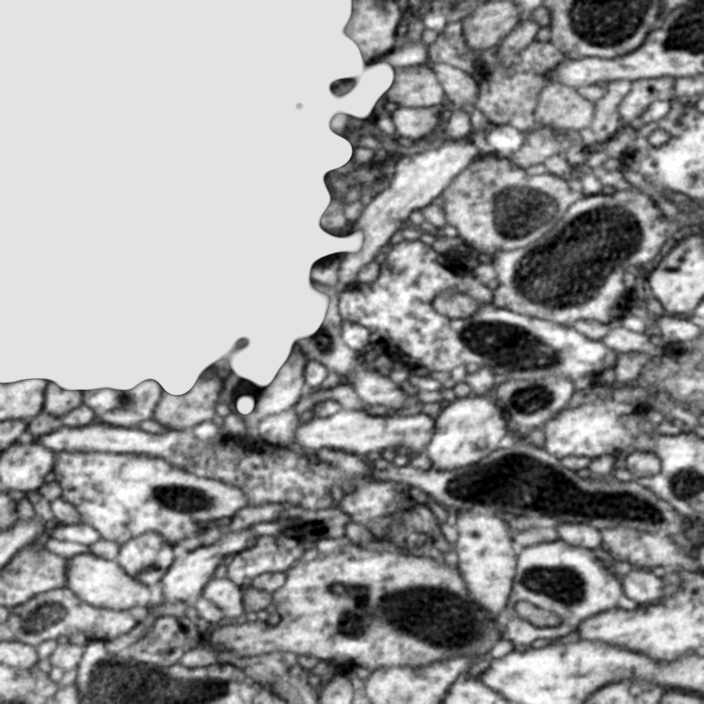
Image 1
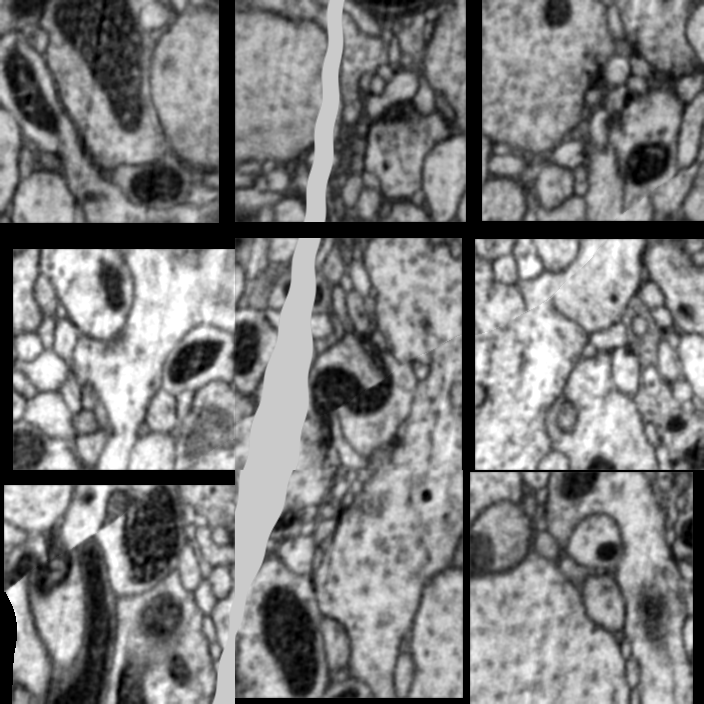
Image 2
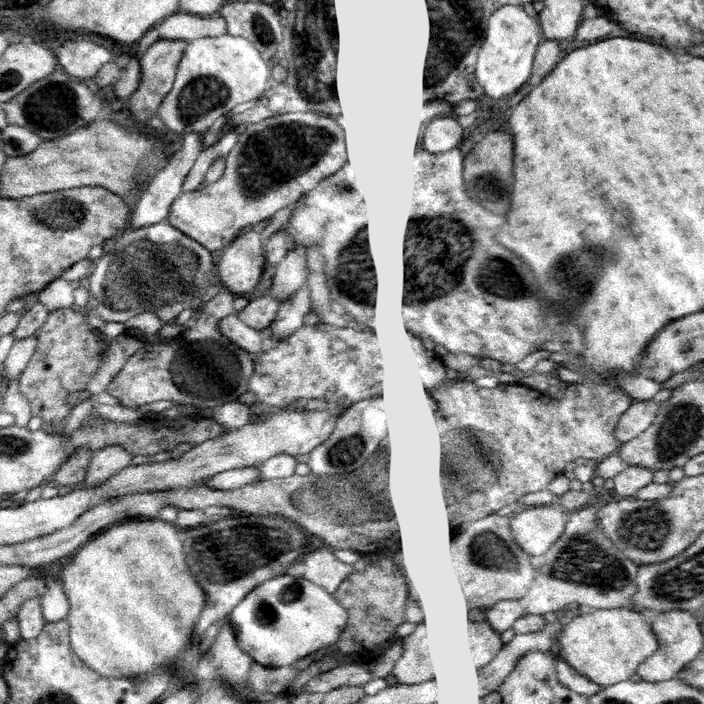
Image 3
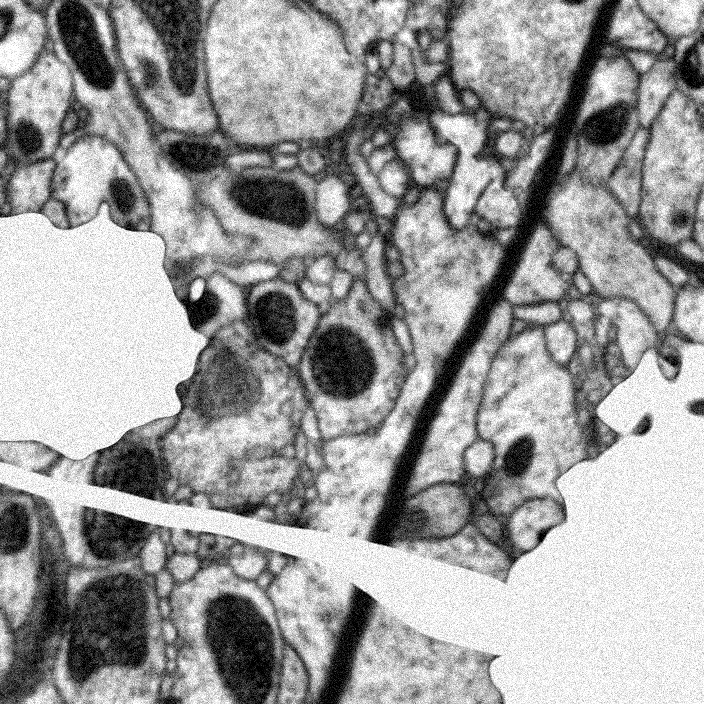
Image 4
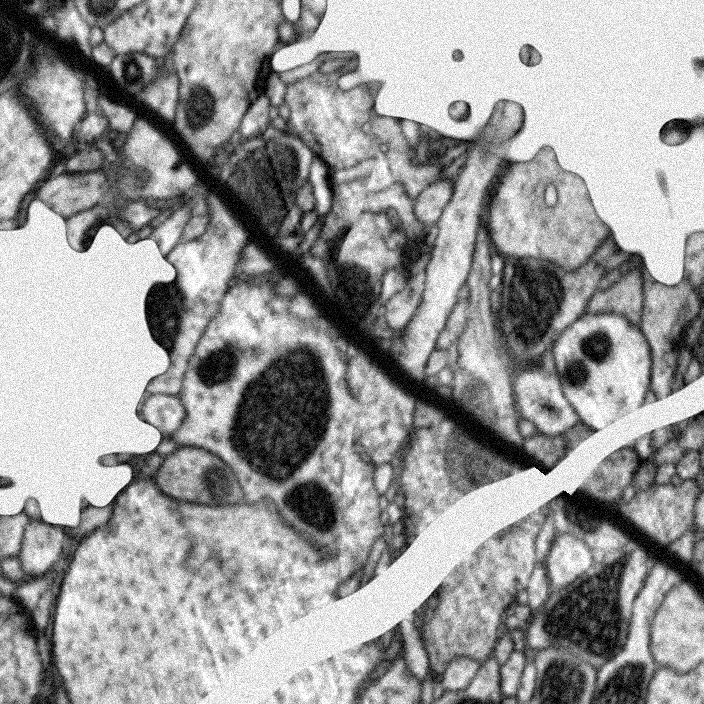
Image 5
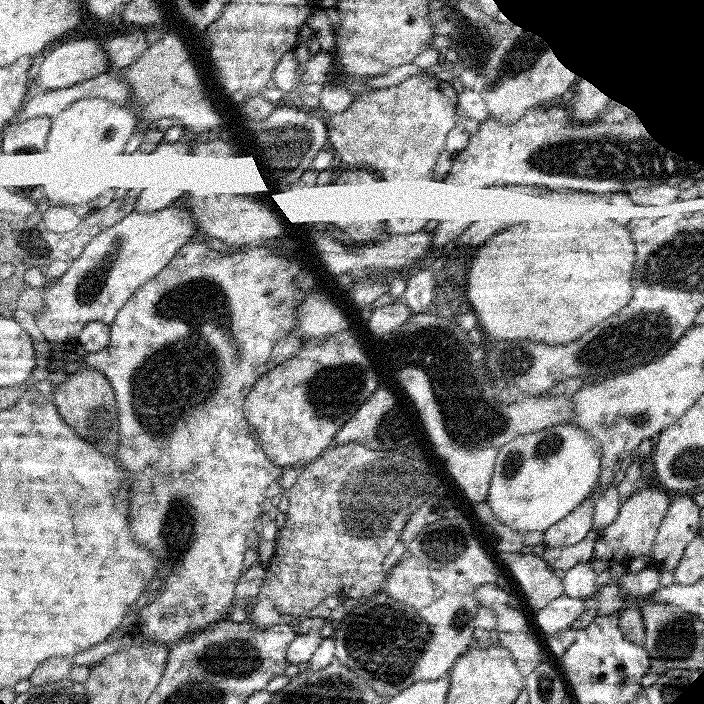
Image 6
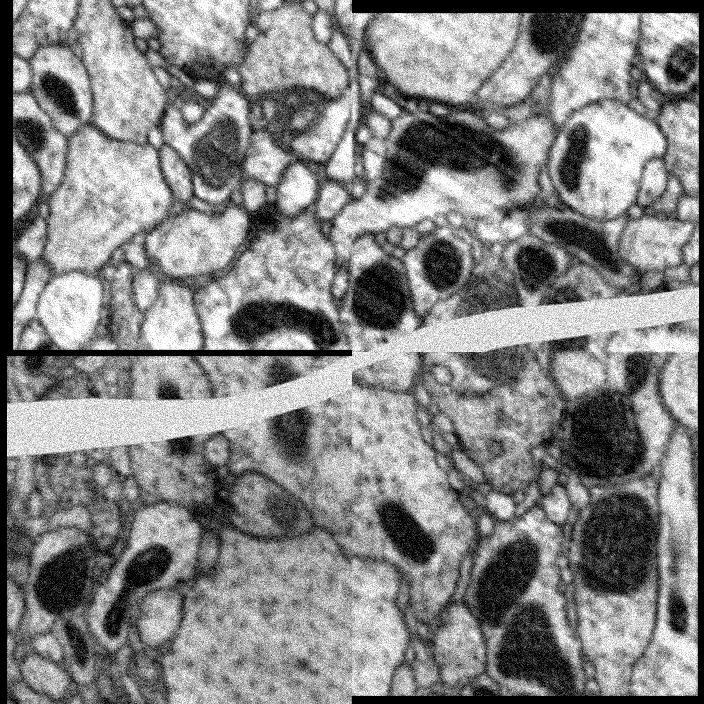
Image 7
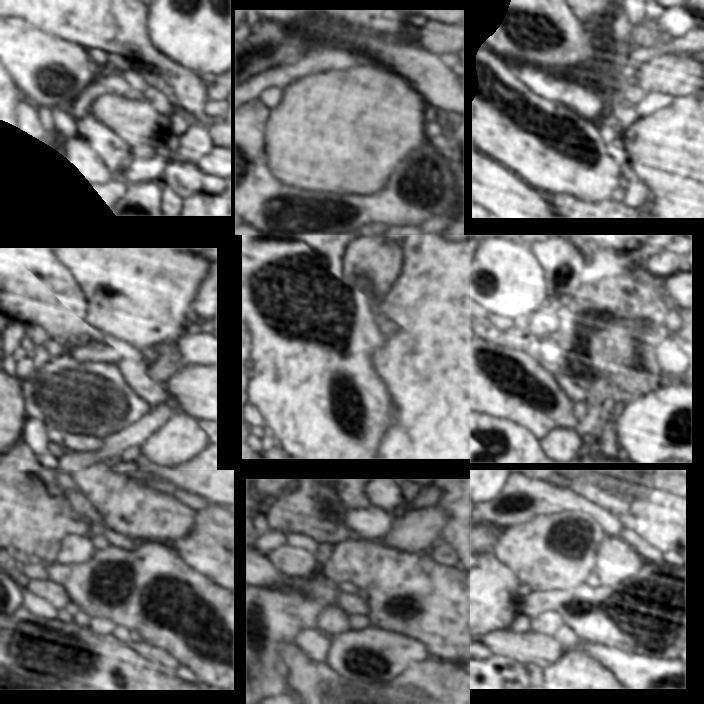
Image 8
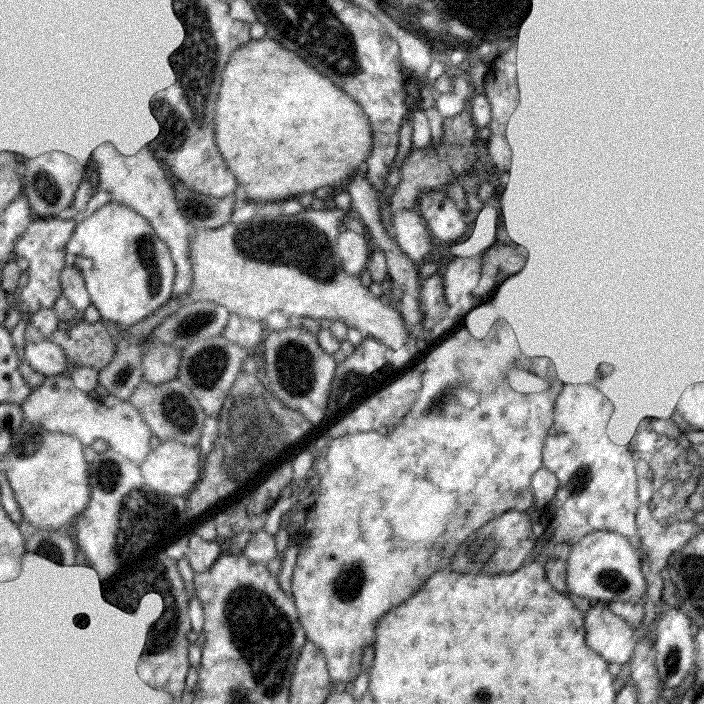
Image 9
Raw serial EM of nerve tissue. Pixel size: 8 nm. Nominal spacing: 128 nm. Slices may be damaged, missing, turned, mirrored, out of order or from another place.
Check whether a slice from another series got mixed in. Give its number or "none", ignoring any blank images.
1

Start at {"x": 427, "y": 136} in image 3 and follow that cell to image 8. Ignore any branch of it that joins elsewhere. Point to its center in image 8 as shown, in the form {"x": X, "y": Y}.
{"x": 564, "y": 444}

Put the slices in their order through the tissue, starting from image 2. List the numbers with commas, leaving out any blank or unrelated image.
2, 4, 9, 7, 6, 8, 5, 3

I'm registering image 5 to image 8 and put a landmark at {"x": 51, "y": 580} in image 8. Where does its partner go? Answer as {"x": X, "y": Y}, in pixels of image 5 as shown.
{"x": 499, "y": 667}

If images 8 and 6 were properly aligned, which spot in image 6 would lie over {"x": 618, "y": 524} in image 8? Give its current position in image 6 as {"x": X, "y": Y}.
{"x": 391, "y": 553}

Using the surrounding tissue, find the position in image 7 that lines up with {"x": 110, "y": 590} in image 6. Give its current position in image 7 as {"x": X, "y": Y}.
{"x": 384, "y": 603}

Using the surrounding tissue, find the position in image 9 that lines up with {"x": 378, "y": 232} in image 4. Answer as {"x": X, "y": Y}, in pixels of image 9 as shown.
{"x": 388, "y": 289}

